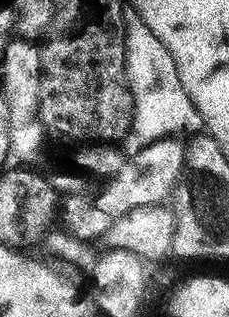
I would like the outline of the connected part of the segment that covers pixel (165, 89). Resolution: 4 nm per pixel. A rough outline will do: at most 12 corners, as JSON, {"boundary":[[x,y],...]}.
{"boundary":[[128,20],[135,100],[129,159],[156,141],[203,129],[170,52]]}

